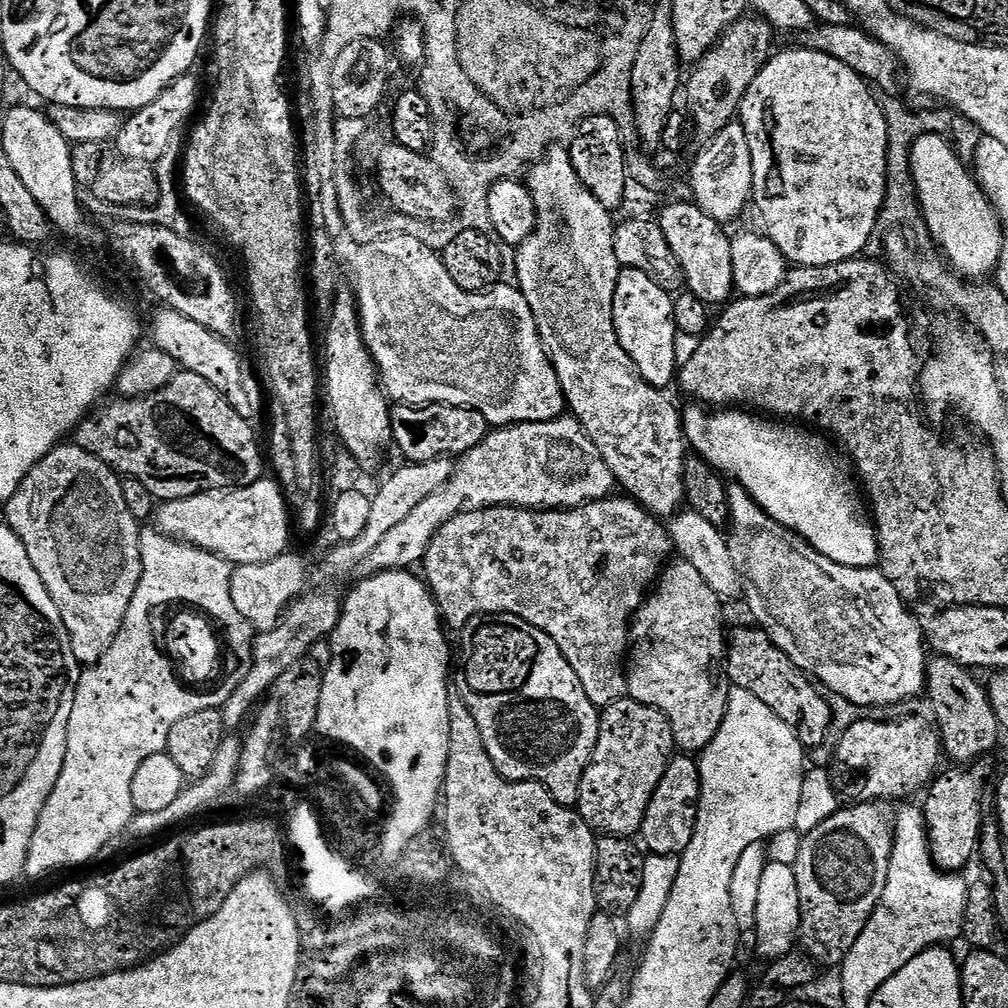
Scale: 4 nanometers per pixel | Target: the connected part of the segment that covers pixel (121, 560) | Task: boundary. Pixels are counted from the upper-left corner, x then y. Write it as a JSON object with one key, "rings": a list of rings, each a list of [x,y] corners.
{"rings":[[[61,442],[53,452],[46,454],[46,458],[42,458],[42,462],[38,462],[34,466],[34,470],[30,470],[30,474],[26,474],[26,478],[22,478],[22,486],[18,486],[18,490],[14,490],[14,498],[10,498],[10,502],[2,510],[2,516],[8,528],[14,530],[14,534],[18,534],[22,546],[26,546],[26,554],[30,554],[30,562],[34,562],[34,570],[38,570],[38,578],[42,578],[50,598],[54,598],[54,606],[58,606],[58,614],[62,614],[62,622],[70,634],[70,646],[74,650],[74,658],[81,666],[96,664],[110,650],[114,638],[122,630],[126,610],[130,610],[130,602],[138,590],[140,579],[144,573],[142,550],[140,549],[142,524],[130,514],[129,507],[126,506],[121,481],[121,477],[113,472],[108,464],[103,464],[94,454],[82,450],[75,442]]]}

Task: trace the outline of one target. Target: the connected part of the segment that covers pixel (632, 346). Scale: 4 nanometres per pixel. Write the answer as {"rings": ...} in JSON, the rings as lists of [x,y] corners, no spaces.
{"rings":[[[625,268],[618,278],[618,286],[614,290],[614,330],[618,334],[618,342],[626,354],[634,362],[640,376],[650,386],[661,390],[667,389],[668,383],[678,376],[678,365],[674,358],[674,338],[676,323],[672,309],[673,297],[665,288],[658,286],[642,270]]]}

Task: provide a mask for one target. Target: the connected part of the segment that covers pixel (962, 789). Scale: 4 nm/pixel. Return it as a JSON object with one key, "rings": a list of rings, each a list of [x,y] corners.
{"rings":[[[956,766],[953,772],[941,771],[927,789],[928,801],[922,804],[924,822],[928,830],[928,848],[932,852],[932,860],[936,867],[942,872],[963,873],[965,871],[963,868],[971,862],[976,847],[977,852],[981,847],[980,823],[984,820],[984,780],[978,773],[971,772],[968,768],[971,767]]]}

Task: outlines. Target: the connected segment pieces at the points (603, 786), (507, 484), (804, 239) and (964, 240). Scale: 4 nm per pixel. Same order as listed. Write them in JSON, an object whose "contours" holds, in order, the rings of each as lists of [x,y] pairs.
{"contours":[[[[625,698],[603,709],[600,718],[600,733],[592,761],[584,772],[580,783],[580,817],[591,826],[592,831],[605,836],[635,837],[640,831],[646,806],[662,782],[662,774],[674,755],[674,741],[670,722],[656,708],[638,703],[637,700]]],[[[565,414],[550,422],[530,422],[529,424],[509,424],[506,428],[489,431],[484,441],[474,446],[455,465],[455,472],[436,493],[423,499],[411,511],[409,517],[385,535],[379,545],[363,560],[360,572],[363,577],[376,575],[379,572],[412,570],[423,561],[428,552],[434,534],[450,518],[459,512],[473,512],[483,508],[534,508],[537,510],[571,510],[594,500],[607,500],[617,491],[618,485],[606,458],[594,446],[594,442],[584,433],[584,428],[575,416]]],[[[797,46],[789,52],[777,51],[769,59],[764,68],[750,82],[750,90],[746,90],[744,101],[740,107],[738,122],[746,130],[746,138],[750,142],[750,158],[754,178],[752,179],[752,200],[754,208],[760,211],[764,219],[766,235],[769,240],[778,246],[778,250],[788,261],[789,265],[802,268],[817,268],[818,266],[830,266],[838,262],[857,259],[860,252],[868,244],[868,239],[876,232],[876,220],[880,216],[880,207],[886,194],[886,154],[888,153],[888,127],[881,101],[875,100],[873,89],[867,80],[864,80],[850,66],[838,62],[838,58],[830,58],[830,54],[816,52],[812,48]]],[[[929,134],[919,136],[912,143],[912,177],[916,183],[916,196],[920,199],[920,210],[924,214],[924,225],[950,265],[951,271],[964,278],[991,277],[1000,263],[1000,254],[1005,247],[1004,236],[1000,233],[1001,217],[989,202],[987,194],[980,188],[980,183],[976,181],[969,165],[965,161],[964,165],[959,154],[944,140],[947,139],[943,135]]]]}

